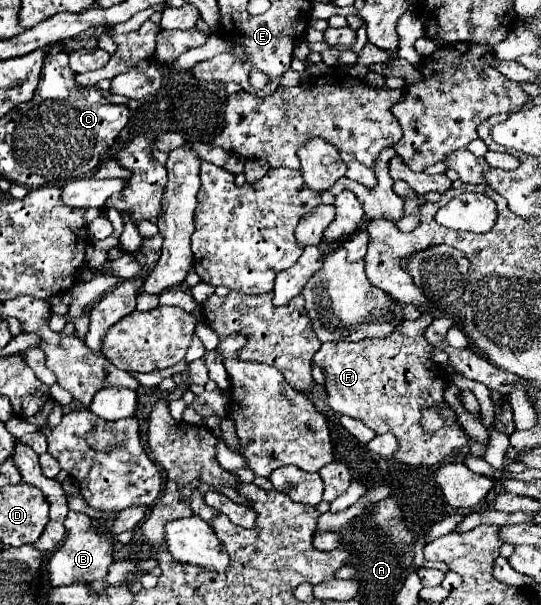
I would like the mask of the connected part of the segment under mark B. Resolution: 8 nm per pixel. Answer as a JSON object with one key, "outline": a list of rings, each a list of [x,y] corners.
{"outline":[[[69,511],[64,522],[66,540],[48,560],[48,580],[52,586],[70,586],[74,582],[94,582],[108,576],[108,566],[112,564],[112,538],[106,532],[100,532],[98,526],[82,512]]]}

